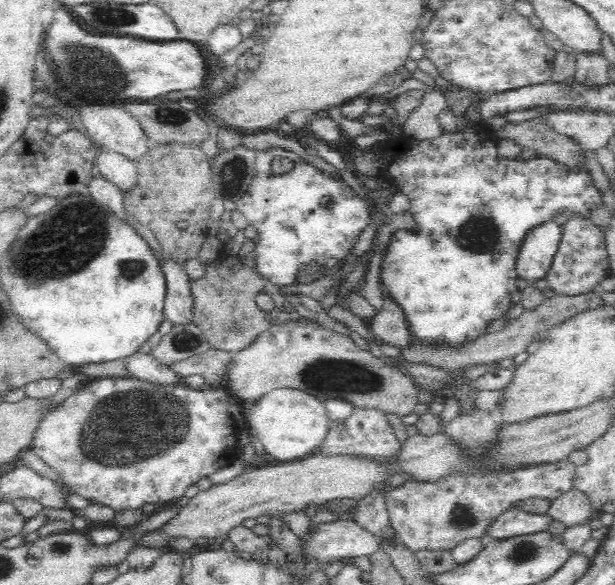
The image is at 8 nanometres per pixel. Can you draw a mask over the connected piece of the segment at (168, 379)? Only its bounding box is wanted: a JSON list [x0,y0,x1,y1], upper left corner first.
[125,350,184,387]

